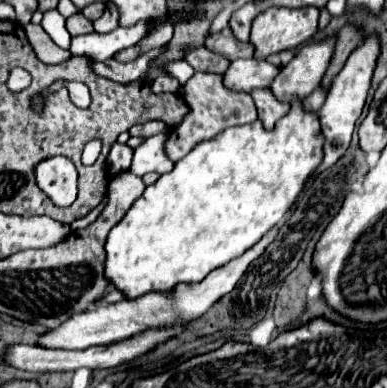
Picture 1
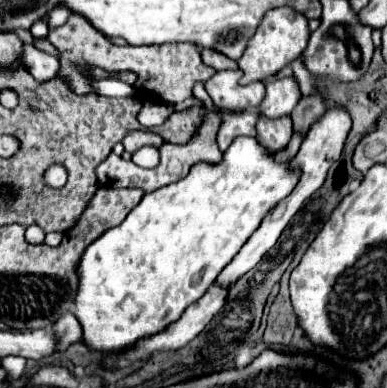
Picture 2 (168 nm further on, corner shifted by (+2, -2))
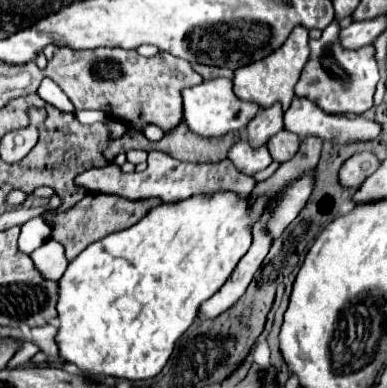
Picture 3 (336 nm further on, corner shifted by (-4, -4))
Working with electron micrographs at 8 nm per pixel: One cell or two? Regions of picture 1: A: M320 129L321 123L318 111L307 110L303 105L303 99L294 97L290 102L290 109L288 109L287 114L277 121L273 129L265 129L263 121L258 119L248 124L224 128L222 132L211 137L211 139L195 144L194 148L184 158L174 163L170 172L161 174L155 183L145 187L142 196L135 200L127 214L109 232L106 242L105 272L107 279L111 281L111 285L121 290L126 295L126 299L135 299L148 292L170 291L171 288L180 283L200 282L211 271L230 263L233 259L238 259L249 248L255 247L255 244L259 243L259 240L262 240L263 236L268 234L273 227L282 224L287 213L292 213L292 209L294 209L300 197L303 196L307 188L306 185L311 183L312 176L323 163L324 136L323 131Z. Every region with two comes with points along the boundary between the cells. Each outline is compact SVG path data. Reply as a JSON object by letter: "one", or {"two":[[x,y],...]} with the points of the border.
{"A":"one"}

